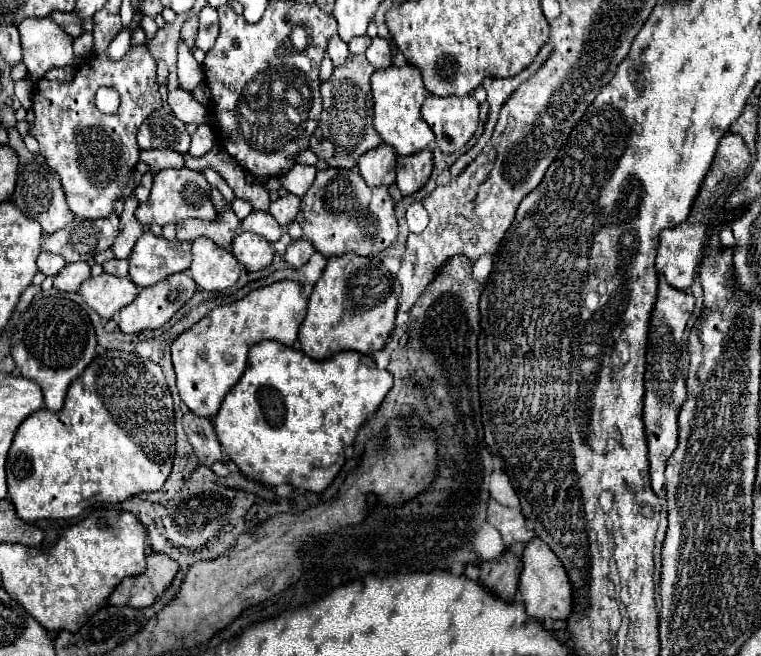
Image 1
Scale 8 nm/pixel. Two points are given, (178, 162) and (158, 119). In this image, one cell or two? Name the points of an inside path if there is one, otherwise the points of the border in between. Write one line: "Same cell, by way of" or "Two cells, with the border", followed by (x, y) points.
Two cells, with the border (139, 150), (167, 149), (170, 151), (175, 151), (176, 153), (182, 154), (184, 156)

